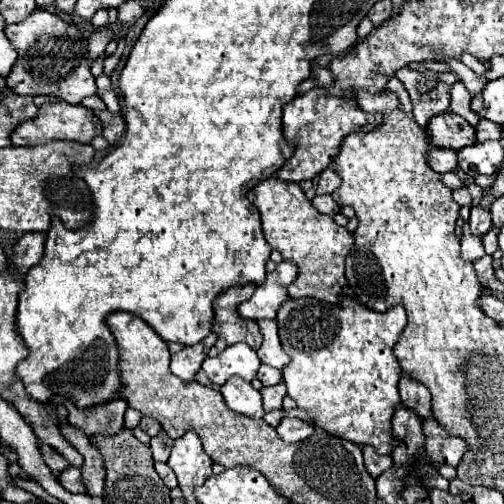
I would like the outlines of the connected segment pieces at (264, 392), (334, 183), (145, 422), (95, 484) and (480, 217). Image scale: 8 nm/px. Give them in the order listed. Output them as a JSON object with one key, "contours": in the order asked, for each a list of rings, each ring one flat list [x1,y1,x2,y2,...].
{"contours":[[[279,382,275,386,267,386,267,388,261,388,261,396,263,396,263,410,265,412,271,412,271,410,279,410,281,408,281,400,283,396,287,394,285,390,285,384]],[[329,166,327,170,321,172,319,176,319,184,317,184,317,194,331,194,333,190,339,188,339,176,335,174,335,170]],[[141,418,141,422,139,422,139,428,143,430,143,432,147,432,151,438,153,436,157,436,159,432,161,432,161,424,155,420,155,418]],[[65,422,65,428,61,430,61,434,65,436,67,442,71,442,83,456,85,456,85,464,81,466,83,472,83,480,87,480,87,494,93,496,103,496,103,488,105,488,105,464,103,464,103,456,101,452,97,452,97,448,91,444,91,440,87,440,87,436,83,436,77,428,69,426]],[[473,206,471,208,471,218,469,218,469,226,471,226,471,234,475,236,483,236,491,230,491,214,487,208,481,206]]]}

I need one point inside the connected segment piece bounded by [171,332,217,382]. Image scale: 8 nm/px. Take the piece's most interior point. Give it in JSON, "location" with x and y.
{"location":[185,364]}

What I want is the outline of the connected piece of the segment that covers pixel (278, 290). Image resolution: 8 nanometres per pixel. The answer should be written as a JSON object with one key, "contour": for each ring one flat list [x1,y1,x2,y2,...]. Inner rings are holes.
{"contour":[[283,260,277,264,273,272,267,274,265,282,257,286,253,296,239,304,237,312,241,318,247,320,261,320,261,318,275,318,277,308,287,300,287,288,297,278,297,266,293,262],[293,266,293,276,291,276]]}

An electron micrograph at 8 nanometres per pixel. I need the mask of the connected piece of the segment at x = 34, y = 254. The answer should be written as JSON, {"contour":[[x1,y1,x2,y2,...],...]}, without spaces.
{"contour":[[43,232,23,234,15,244,15,256,13,256,13,262,19,268,19,272,25,274,31,266,35,266,35,262,41,260,43,250,45,250,45,234]]}

